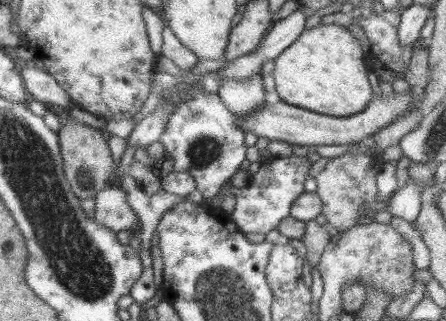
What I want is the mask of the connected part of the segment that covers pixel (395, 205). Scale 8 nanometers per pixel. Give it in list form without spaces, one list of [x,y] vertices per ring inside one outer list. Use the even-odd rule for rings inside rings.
[[[409,180],[404,188],[396,190],[389,198],[386,210],[393,216],[404,218],[410,223],[415,221],[421,209],[422,191],[423,189],[416,182]]]

